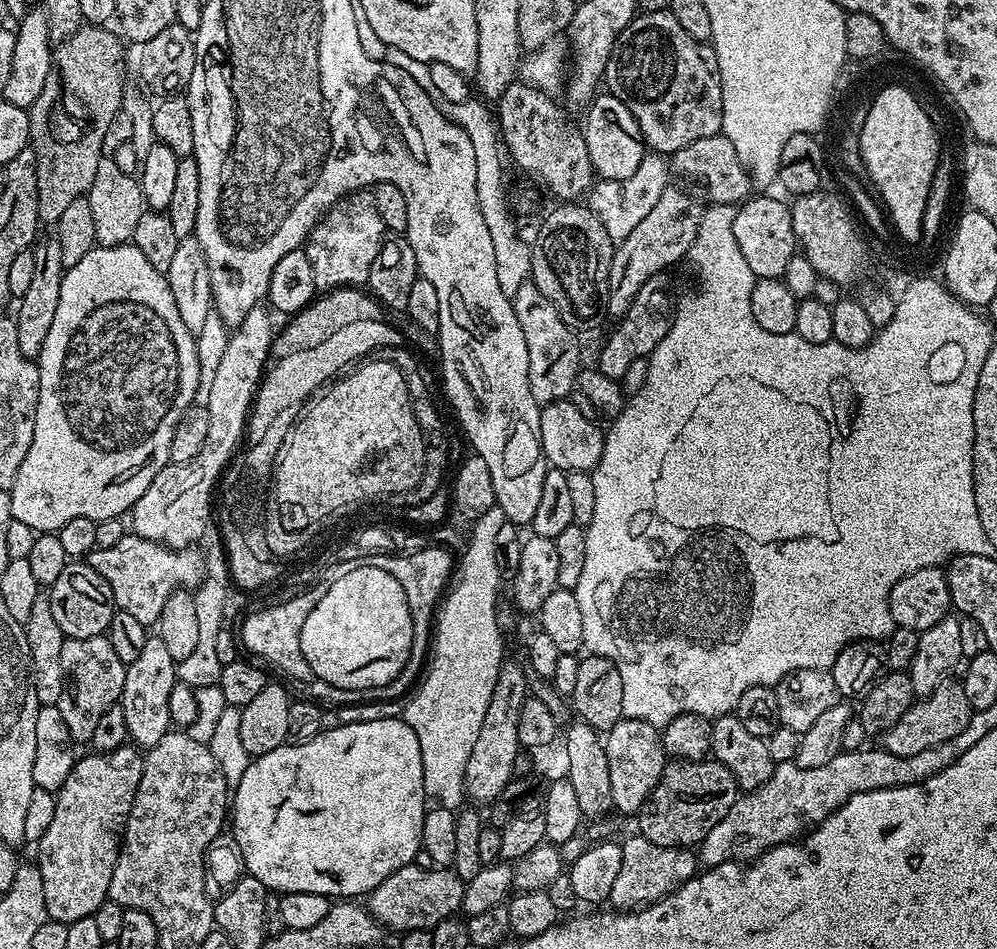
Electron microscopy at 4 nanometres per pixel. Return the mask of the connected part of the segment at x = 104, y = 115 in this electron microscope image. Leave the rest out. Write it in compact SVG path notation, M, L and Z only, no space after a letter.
M81 26L77 32L59 41L52 50L52 65L50 66L50 74L46 74L46 86L42 86L42 94L38 94L38 98L32 103L32 107L28 109L28 117L30 118L30 147L34 155L36 155L36 173L38 174L38 182L36 183L38 186L38 214L40 215L41 221L58 221L70 202L73 202L79 196L87 197L90 186L94 182L94 173L98 171L98 162L106 152L104 146L106 126L110 126L114 114L118 114L122 110L124 90L126 87L126 81L124 81L123 48L125 45L122 43L121 37L117 35L115 31L112 33L110 29L111 27L108 26Z

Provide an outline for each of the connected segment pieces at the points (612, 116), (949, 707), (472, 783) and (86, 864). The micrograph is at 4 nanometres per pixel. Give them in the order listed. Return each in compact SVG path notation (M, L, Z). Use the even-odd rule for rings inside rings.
M607 94L593 96L592 103L583 113L582 131L586 150L590 150L592 171L601 181L620 181L630 178L646 151L644 136L630 110L618 98ZM585 115L585 116L584 116Z
M945 678L929 696L919 697L906 710L906 714L902 714L902 718L898 718L898 722L894 722L894 726L890 726L890 730L883 733L882 747L885 752L905 758L910 754L922 754L922 750L937 748L942 742L953 740L955 736L962 734L962 730L966 730L974 709L970 706L970 702L966 702L966 690L963 683L959 679L952 679Z
M506 660L500 666L494 694L491 695L477 741L466 764L465 795L471 803L483 806L493 803L505 793L507 784L513 779L514 766L522 750L518 738L518 718L521 716L522 702L527 699L529 691L525 673L527 671L522 664L520 666L511 660Z
M135 746L115 748L109 752L92 752L87 755L88 756L81 755L79 759L77 759L76 764L70 770L70 778L66 778L66 782L60 787L59 792L56 793L54 822L50 822L50 827L46 830L46 834L42 834L42 838L38 845L38 851L40 851L40 853L38 853L36 859L34 859L42 874L43 891L46 893L46 910L48 911L48 918L49 920L57 920L66 925L78 922L87 916L93 916L98 910L98 906L102 906L102 902L108 899L110 878L114 874L114 866L118 862L124 824L127 822L130 810L134 806L134 794L138 794L138 782L142 782L142 770L144 769L144 758L141 749Z

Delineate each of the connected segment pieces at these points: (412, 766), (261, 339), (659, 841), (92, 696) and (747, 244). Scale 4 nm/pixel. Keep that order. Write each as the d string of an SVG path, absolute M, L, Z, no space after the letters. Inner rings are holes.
M378 718L374 722L354 722L325 727L314 738L301 744L286 743L270 754L262 754L251 761L242 775L234 795L230 800L230 834L242 846L244 871L258 878L269 893L305 892L322 894L329 898L364 898L375 890L390 874L402 870L402 866L413 863L416 855L422 851L422 822L426 811L426 793L424 790L424 771L422 770L422 746L418 746L418 734L402 718Z
M254 307L240 324L231 329L226 351L214 373L214 386L210 386L206 393L206 407L210 414L206 442L202 450L198 450L198 458L185 464L169 462L154 482L150 482L146 494L142 494L130 509L130 528L135 535L165 544L168 548L184 548L195 545L195 540L207 530L208 519L214 516L214 489L241 447L256 389L260 387L264 367L268 365L274 339L271 315L273 313L267 307Z
M715 758L677 760L665 763L664 773L654 786L650 798L638 813L639 835L645 836L654 846L695 849L726 818L730 806L738 795L736 780L730 770Z
M107 635L65 639L62 646L64 689L58 707L67 728L70 729L73 741L91 741L95 726L101 720L102 714L119 705L125 667L122 658L114 654L114 646L110 646Z
M768 194L756 195L736 208L734 242L738 242L746 258L746 266L750 266L756 277L761 280L778 280L783 277L790 258L798 252L792 210L787 203L783 204L772 196L764 196Z

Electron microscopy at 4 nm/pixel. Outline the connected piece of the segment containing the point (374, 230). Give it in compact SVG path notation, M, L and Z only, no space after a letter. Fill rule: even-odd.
M361 190L342 196L312 228L306 241L310 266L314 266L317 289L335 290L367 285L370 266L378 258L378 250L386 239L386 229L374 206L371 191Z

